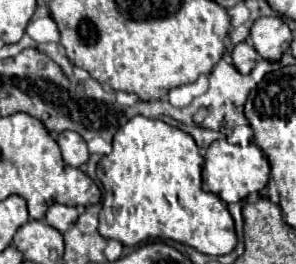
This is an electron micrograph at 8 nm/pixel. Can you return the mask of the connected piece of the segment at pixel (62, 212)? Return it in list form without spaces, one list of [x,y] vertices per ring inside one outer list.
[[[54,203],[52,207],[48,207],[46,211],[46,223],[54,229],[58,229],[60,233],[68,231],[76,219],[78,219],[78,211],[74,207],[68,207],[68,205],[60,205],[60,203]]]

